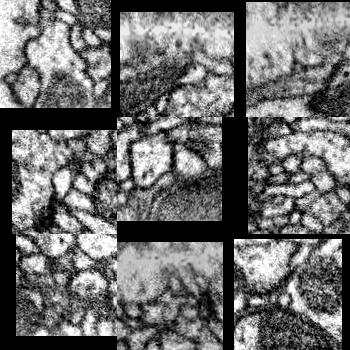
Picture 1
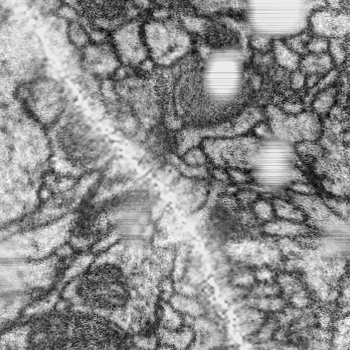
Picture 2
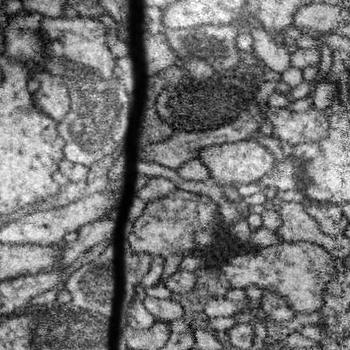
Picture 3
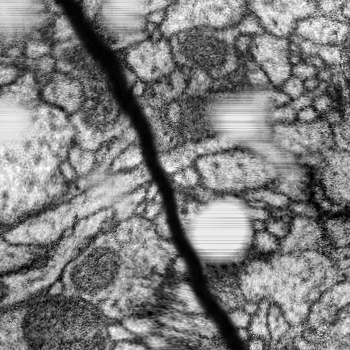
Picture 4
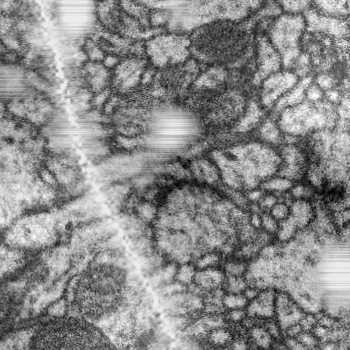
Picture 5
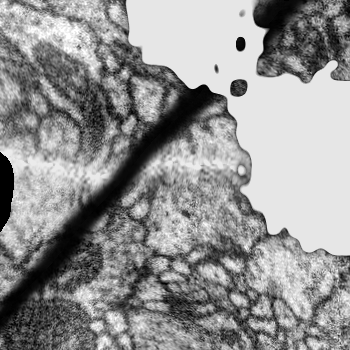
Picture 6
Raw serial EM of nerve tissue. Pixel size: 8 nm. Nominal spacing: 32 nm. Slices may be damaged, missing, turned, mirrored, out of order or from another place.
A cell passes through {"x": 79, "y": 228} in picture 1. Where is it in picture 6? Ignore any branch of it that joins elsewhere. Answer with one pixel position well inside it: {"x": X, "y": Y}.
{"x": 150, "y": 289}

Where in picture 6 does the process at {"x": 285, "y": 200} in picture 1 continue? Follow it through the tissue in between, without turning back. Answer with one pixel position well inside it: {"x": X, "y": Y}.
{"x": 270, "y": 347}

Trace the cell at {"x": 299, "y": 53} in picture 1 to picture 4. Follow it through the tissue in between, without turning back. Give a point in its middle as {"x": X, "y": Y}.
{"x": 84, "y": 162}

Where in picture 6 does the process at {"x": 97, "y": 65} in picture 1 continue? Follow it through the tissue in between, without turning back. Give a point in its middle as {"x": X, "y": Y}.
{"x": 118, "y": 92}

